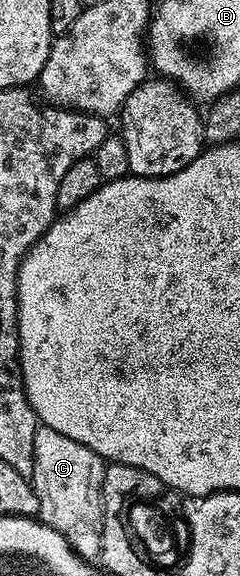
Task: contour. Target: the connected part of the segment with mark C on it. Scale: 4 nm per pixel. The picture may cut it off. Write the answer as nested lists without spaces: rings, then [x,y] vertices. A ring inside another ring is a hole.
[[[37,425],[34,432],[34,472],[30,481],[38,496],[39,521],[58,531],[68,541],[73,552],[85,560],[99,559],[102,548],[104,501],[100,489],[105,465],[104,459],[86,448],[86,444],[78,444],[78,440],[70,440],[70,436],[62,436],[62,432],[54,432],[54,428],[49,426]]]

